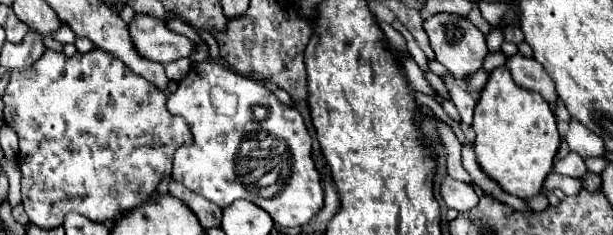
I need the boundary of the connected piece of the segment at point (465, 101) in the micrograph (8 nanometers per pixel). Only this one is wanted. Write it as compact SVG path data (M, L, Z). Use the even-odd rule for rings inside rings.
M449 75L449 77L445 77L445 87L449 89L449 93L451 93L451 99L453 99L453 103L455 103L455 107L457 107L457 111L461 113L461 119L463 119L463 123L467 123L467 125L471 125L471 121L473 121L473 107L475 107L475 101L471 99L471 95Z

